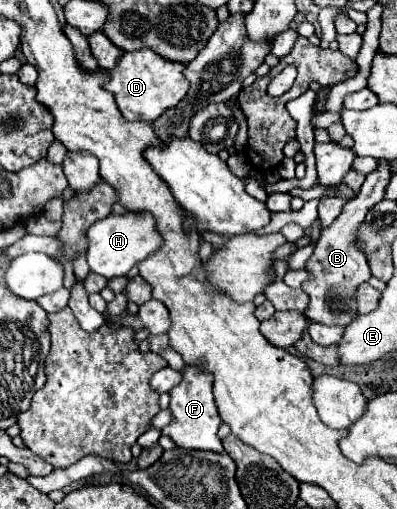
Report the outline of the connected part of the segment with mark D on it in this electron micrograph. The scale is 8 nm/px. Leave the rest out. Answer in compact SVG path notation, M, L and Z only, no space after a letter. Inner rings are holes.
M147 49L123 53L119 65L109 71L111 81L107 83L107 91L115 95L119 111L125 119L153 123L167 109L177 107L177 103L187 95L189 83L187 79L183 79L183 67L185 65L163 59L161 55L155 55L155 51Z

